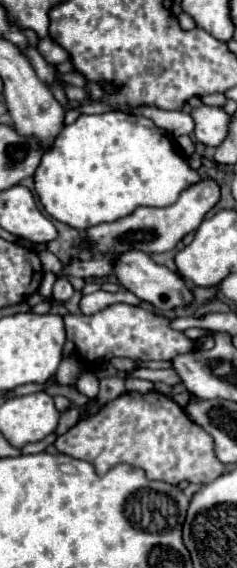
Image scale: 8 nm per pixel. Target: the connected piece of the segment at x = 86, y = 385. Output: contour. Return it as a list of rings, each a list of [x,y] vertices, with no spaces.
[[[82,373],[80,379],[78,379],[78,391],[82,395],[88,395],[88,397],[94,399],[98,395],[98,379],[96,379],[96,375]]]

